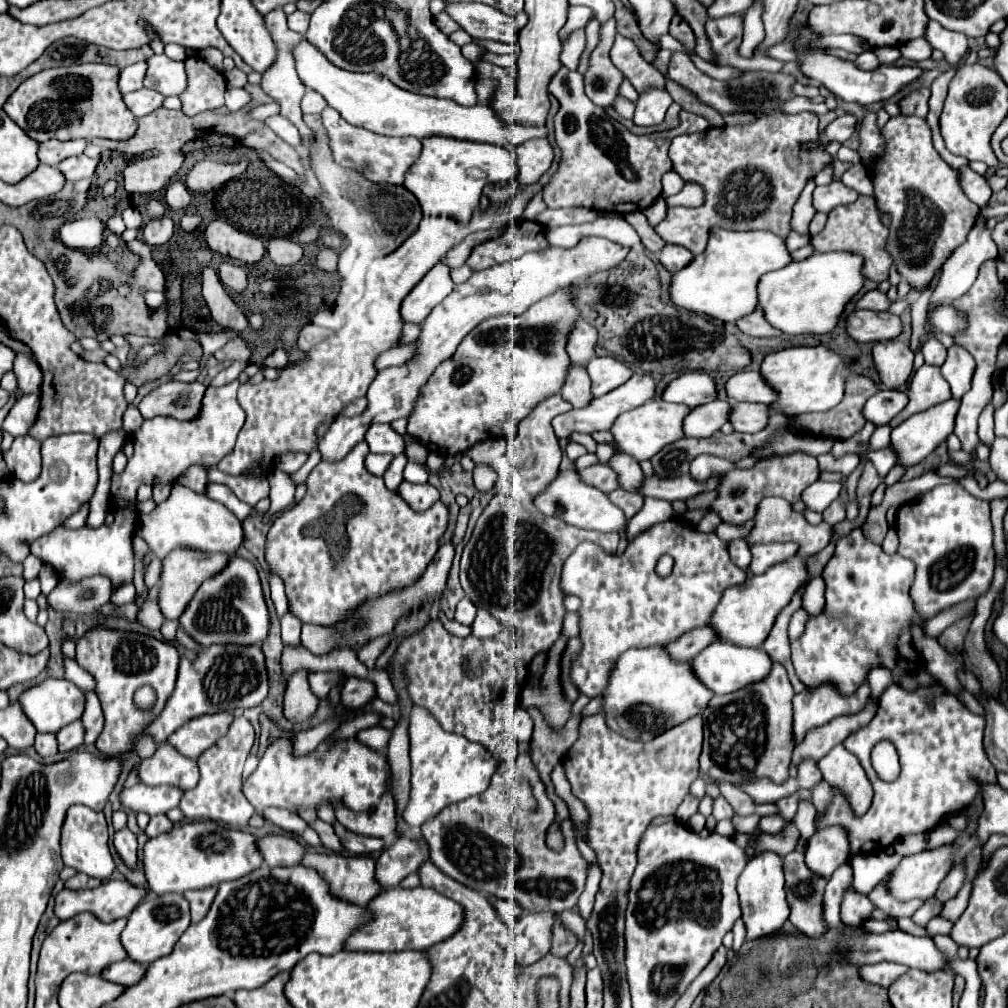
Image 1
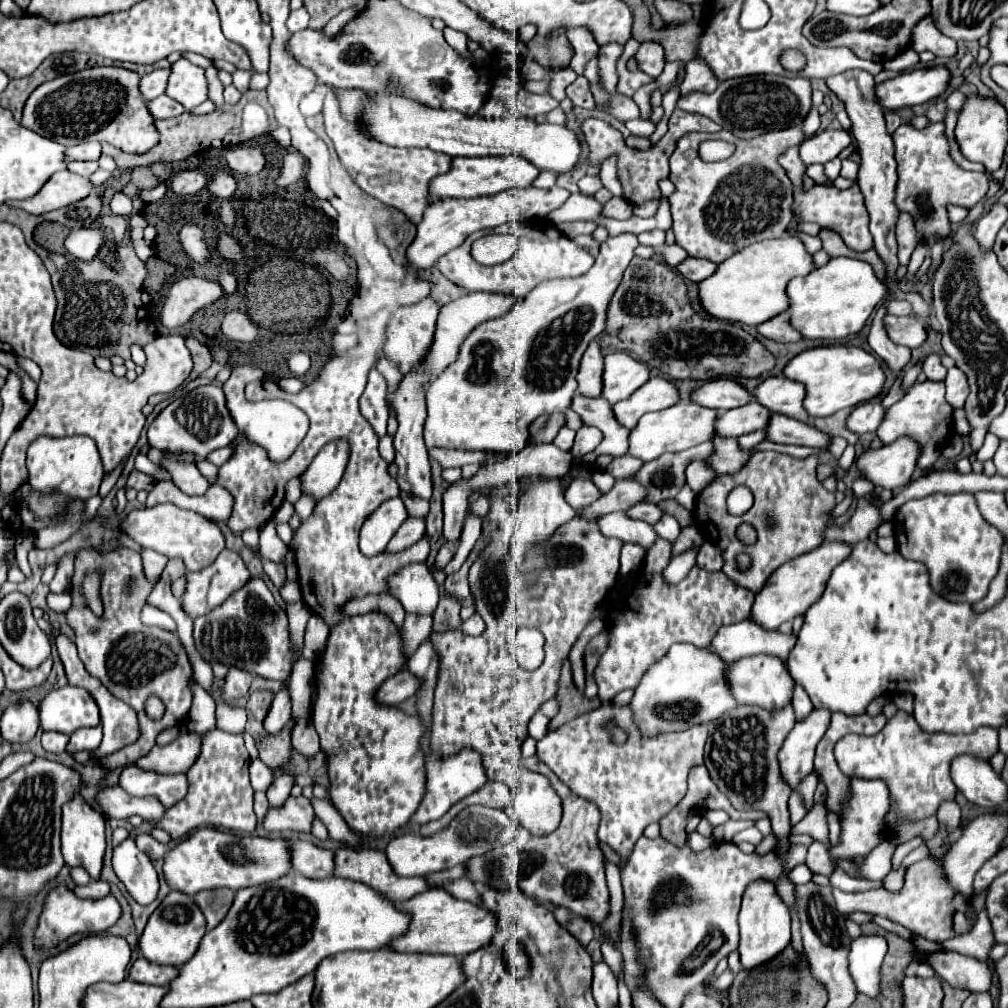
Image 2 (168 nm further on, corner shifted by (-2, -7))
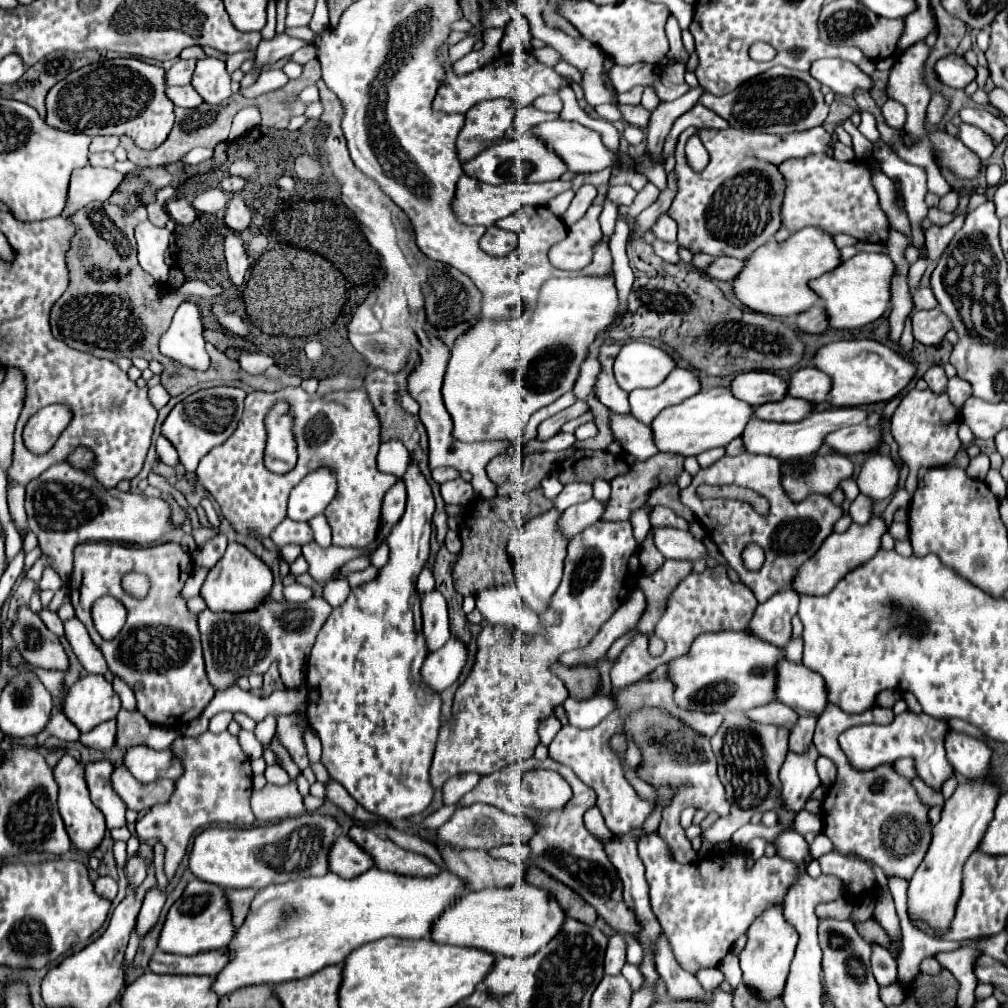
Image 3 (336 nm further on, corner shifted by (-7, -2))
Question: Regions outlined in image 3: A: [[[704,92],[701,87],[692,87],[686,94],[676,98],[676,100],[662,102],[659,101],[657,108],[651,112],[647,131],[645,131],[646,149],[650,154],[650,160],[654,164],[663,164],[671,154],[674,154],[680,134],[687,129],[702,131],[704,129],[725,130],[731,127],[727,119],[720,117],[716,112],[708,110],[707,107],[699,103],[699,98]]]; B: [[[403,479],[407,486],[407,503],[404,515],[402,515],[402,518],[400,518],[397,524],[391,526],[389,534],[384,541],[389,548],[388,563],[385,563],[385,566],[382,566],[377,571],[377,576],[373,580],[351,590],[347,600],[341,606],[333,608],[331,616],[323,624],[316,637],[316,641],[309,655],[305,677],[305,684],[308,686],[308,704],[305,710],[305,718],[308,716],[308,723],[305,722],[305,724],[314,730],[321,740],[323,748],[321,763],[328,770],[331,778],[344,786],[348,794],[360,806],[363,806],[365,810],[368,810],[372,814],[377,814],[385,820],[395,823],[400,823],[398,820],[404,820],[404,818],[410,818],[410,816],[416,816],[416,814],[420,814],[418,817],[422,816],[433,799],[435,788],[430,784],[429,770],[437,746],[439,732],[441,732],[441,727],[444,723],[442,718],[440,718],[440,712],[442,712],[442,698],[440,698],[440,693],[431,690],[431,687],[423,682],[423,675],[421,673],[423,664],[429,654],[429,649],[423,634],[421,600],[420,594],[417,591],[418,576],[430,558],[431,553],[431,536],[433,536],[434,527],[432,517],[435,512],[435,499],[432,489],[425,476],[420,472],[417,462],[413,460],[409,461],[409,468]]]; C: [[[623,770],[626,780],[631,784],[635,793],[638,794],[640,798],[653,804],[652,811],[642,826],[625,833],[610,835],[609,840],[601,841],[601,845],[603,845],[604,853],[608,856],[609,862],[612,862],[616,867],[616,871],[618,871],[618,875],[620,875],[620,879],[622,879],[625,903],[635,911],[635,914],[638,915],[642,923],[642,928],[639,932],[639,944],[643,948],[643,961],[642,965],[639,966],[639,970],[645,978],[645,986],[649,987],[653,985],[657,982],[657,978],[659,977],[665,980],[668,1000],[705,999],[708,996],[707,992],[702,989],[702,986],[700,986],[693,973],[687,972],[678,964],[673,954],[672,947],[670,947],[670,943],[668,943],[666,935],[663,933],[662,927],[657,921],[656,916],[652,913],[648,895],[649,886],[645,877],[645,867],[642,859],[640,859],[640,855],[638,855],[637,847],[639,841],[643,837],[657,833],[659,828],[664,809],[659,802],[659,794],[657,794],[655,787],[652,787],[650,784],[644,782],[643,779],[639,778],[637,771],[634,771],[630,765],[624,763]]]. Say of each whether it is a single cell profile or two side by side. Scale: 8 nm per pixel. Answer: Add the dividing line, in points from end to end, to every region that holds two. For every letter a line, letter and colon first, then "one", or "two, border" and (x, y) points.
A: two, border (698, 103), (682, 113), (671, 125), (662, 149), (665, 158)
B: one
C: two, border (662, 932), (652, 943), (651, 948), (652, 962), (659, 976)

